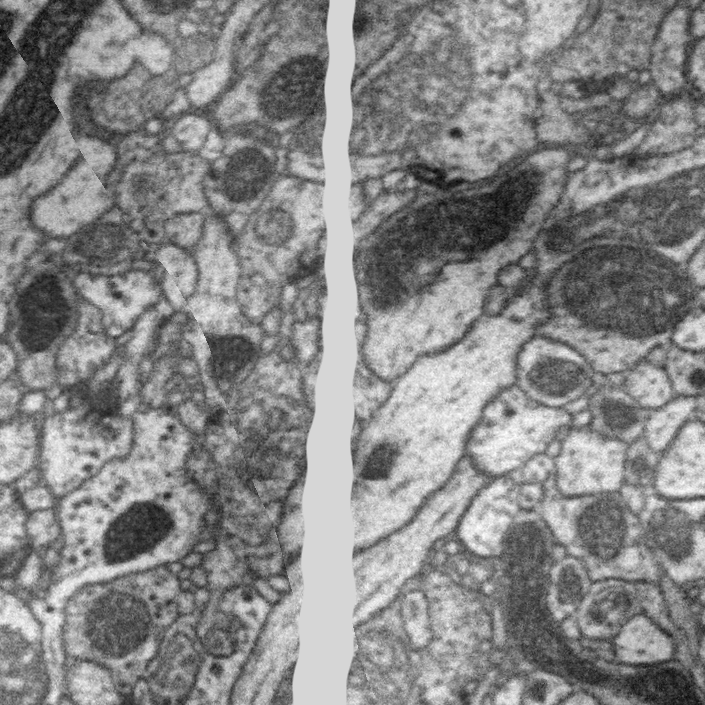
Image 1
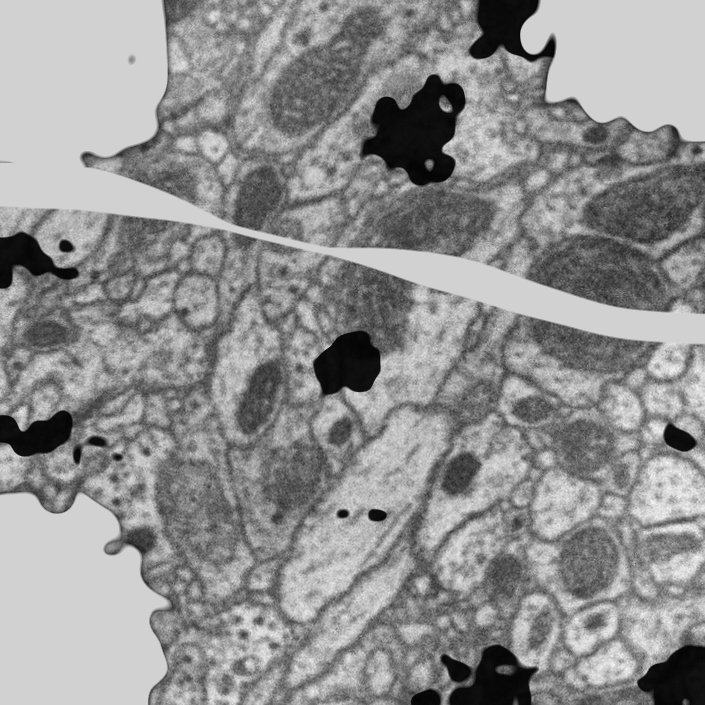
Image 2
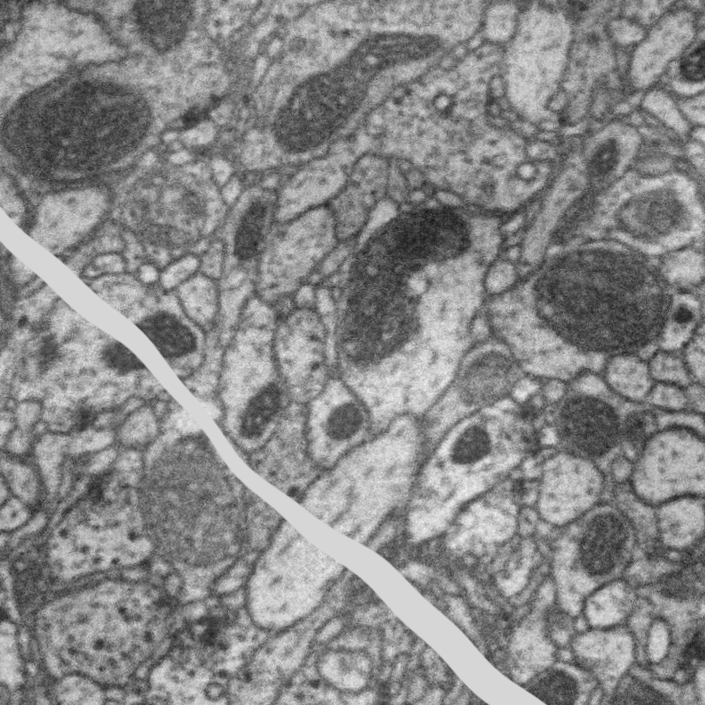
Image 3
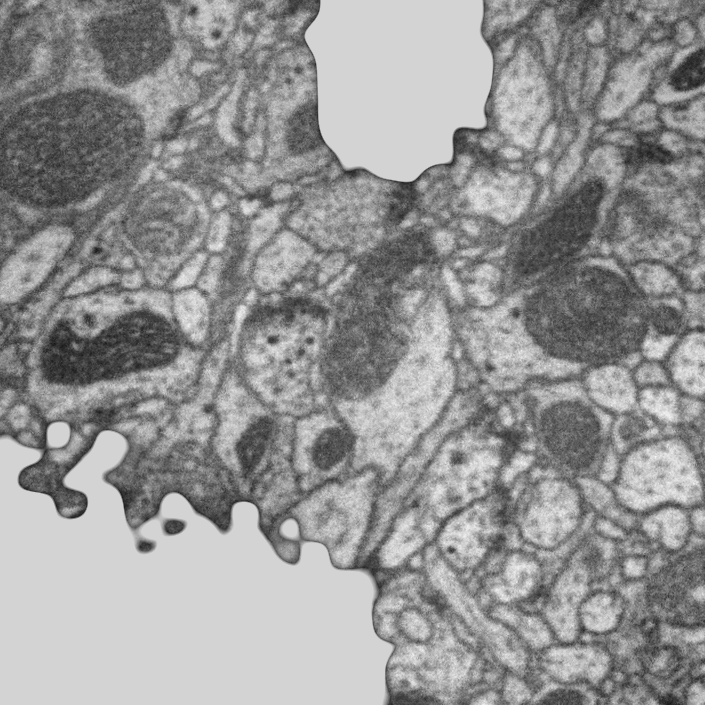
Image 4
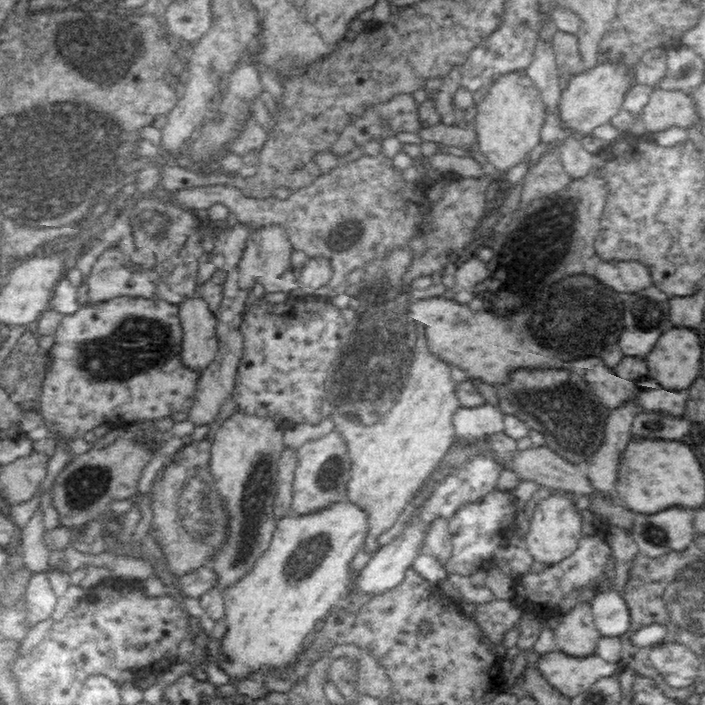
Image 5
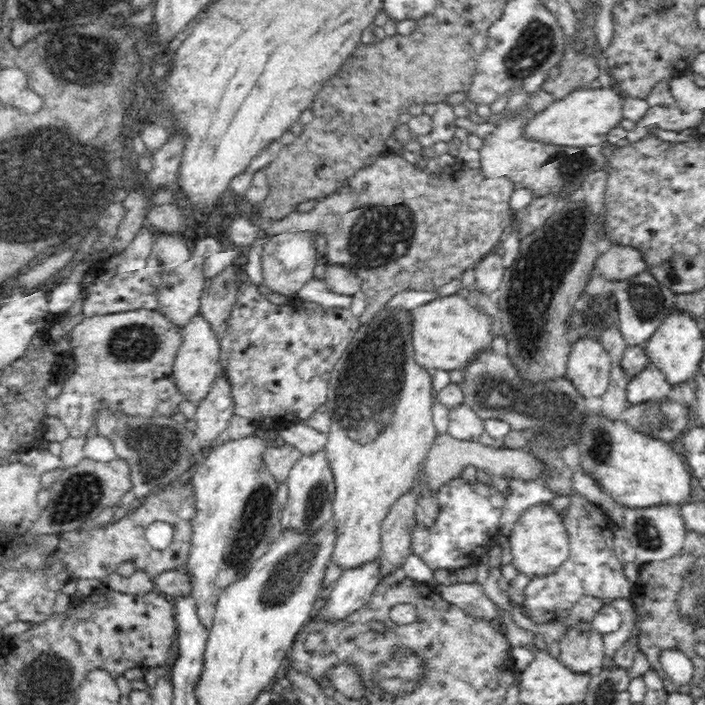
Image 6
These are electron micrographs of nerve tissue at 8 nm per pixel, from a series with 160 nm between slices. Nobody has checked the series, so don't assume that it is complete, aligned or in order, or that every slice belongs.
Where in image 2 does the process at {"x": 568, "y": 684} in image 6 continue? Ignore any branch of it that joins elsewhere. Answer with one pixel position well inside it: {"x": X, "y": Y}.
{"x": 614, "y": 664}

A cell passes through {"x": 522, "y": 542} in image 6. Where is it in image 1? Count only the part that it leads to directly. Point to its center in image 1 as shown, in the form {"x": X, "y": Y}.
{"x": 591, "y": 463}

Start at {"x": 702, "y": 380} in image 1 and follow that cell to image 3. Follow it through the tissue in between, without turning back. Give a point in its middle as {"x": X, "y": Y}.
{"x": 666, "y": 368}

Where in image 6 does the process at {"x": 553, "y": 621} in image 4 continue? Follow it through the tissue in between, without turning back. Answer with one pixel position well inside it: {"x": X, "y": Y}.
{"x": 582, "y": 648}

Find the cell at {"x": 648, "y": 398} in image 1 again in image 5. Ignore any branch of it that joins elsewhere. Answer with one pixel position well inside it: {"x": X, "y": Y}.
{"x": 612, "y": 384}

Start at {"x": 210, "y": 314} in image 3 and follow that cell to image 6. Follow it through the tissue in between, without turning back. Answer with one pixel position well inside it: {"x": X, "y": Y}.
{"x": 199, "y": 362}

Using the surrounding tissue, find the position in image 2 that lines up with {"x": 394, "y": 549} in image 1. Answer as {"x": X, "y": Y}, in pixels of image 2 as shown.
{"x": 371, "y": 583}

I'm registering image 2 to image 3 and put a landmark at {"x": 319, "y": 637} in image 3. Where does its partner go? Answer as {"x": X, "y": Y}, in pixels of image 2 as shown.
{"x": 323, "y": 653}

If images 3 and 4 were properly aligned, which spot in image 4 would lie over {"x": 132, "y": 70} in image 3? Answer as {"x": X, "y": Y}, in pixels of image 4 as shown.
{"x": 127, "y": 76}

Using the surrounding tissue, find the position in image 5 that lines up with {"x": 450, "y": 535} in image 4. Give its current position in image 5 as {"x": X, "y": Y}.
{"x": 460, "y": 538}

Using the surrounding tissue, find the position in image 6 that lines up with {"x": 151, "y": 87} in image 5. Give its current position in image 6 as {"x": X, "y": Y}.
{"x": 152, "y": 88}

